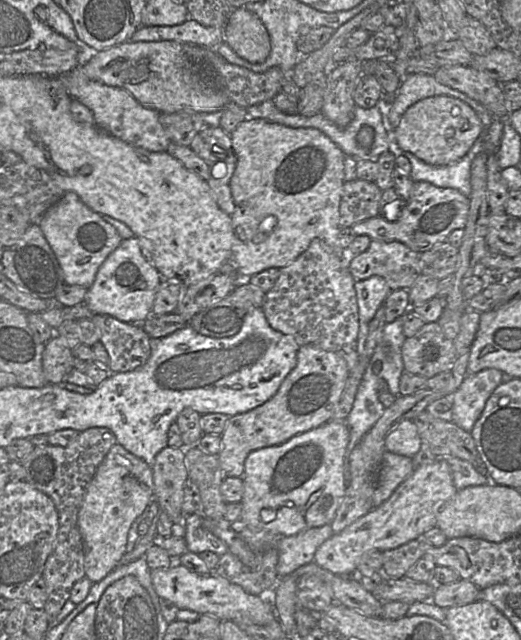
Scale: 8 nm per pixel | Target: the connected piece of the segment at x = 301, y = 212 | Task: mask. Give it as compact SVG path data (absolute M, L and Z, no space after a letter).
M247 118L240 122L235 130L230 134L232 149L237 157L237 163L234 173L230 179L230 188L235 204L235 211L230 216L233 228L232 261L236 272L241 278L250 278L251 276L267 268L283 268L293 262L309 247L311 241L320 238L325 241L340 257L341 261L349 268L350 258L347 249L341 247L338 234L339 226L339 207L342 198L342 189L344 179L344 159L343 151L322 131L315 128L292 128L265 119Z

